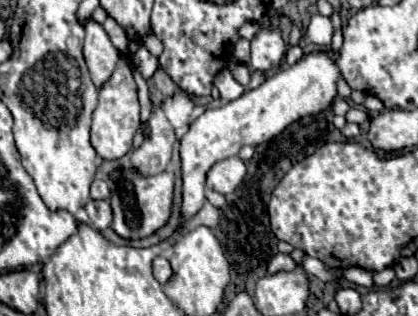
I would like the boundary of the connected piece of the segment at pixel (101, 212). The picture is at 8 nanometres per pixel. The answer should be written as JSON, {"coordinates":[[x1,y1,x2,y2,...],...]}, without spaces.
{"coordinates":[[89,201,89,203,85,205,85,211,87,211,87,215,89,215,91,225,93,225,97,231,105,231,105,229,111,225,111,221,113,221,109,201]]}

